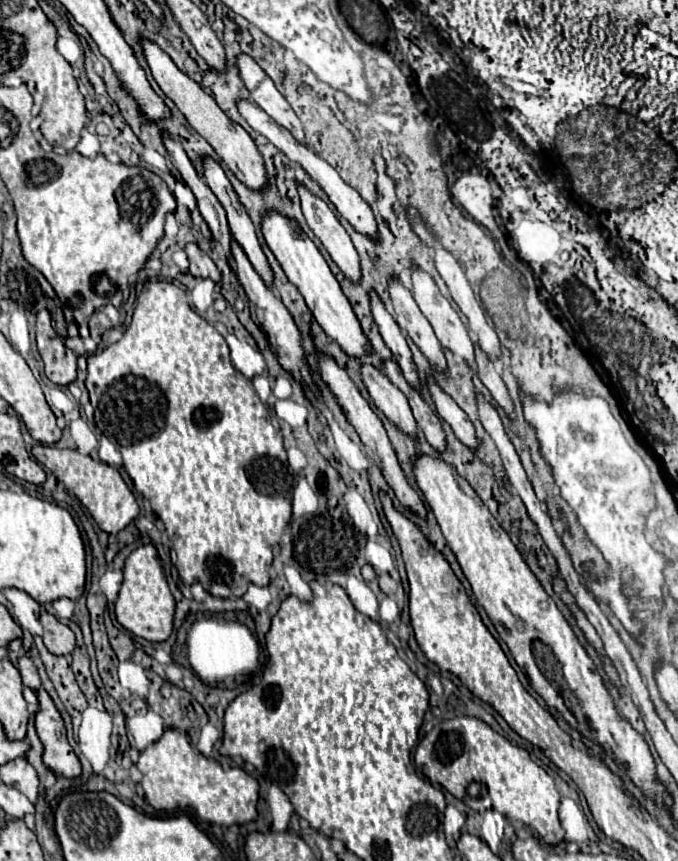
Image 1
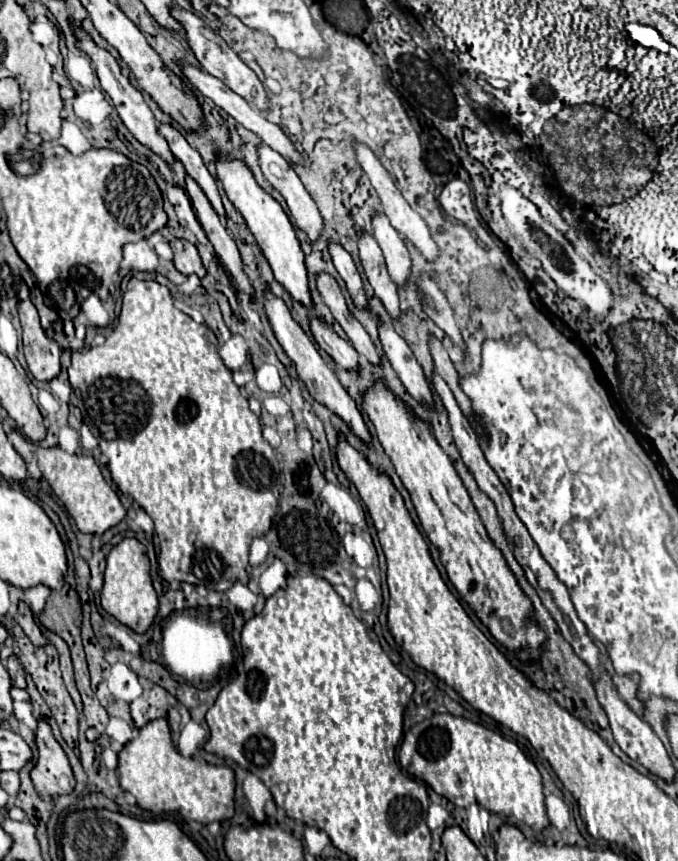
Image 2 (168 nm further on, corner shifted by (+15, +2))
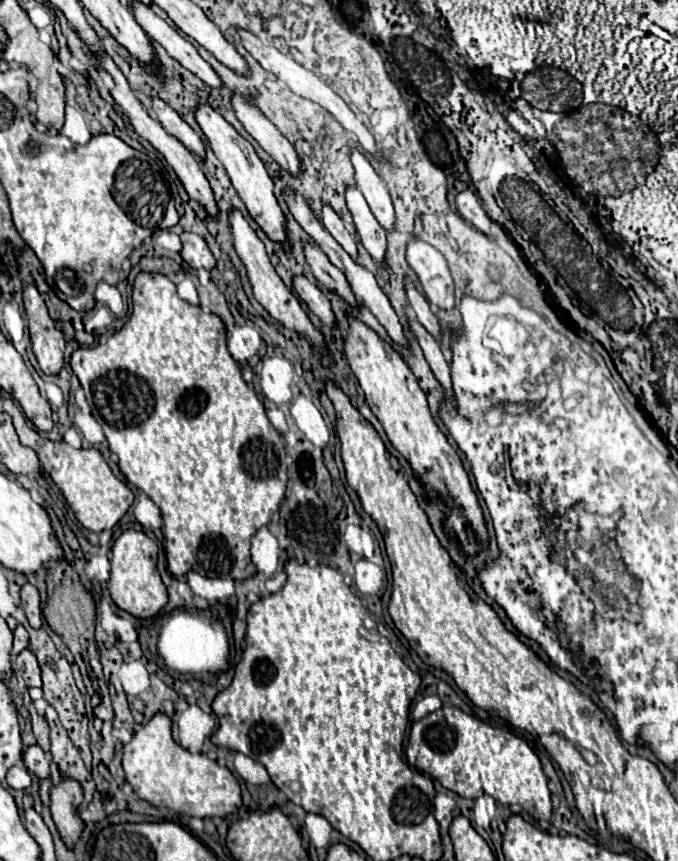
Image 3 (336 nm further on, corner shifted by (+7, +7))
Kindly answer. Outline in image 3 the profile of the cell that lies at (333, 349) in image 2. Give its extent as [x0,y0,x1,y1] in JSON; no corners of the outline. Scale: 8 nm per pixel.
[294,276,336,326]

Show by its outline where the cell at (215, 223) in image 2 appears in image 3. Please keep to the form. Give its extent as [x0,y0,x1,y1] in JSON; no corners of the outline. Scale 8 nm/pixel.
[98,54,218,216]

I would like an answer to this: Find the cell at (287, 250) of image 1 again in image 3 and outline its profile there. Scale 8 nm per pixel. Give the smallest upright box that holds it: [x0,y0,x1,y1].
[196,106,288,246]

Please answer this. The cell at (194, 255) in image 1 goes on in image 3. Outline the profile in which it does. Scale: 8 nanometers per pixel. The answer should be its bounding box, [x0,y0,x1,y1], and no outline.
[180,232,216,270]

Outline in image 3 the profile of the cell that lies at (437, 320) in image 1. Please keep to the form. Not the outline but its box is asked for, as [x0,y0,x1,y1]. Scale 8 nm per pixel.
[352,150,396,232]

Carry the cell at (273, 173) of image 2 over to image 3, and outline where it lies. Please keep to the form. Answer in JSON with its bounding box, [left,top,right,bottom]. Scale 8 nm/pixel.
[232,94,302,176]

